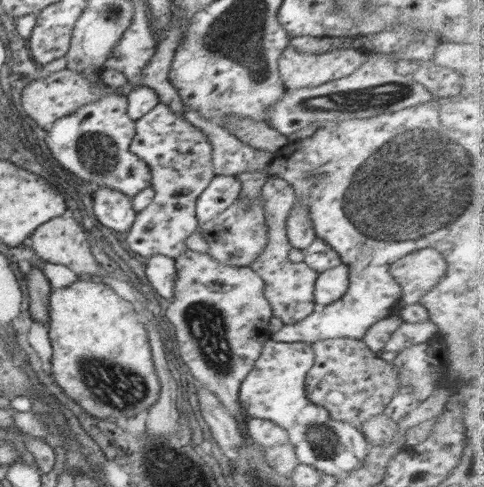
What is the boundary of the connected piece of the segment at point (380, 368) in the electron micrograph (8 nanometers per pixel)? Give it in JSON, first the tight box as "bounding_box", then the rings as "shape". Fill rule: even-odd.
{"bounding_box":[305,338,399,431],"shape":[[[363,338],[324,339],[313,342],[312,349],[315,360],[305,378],[307,398],[339,422],[352,423],[361,431],[361,424],[383,413],[399,389],[398,375],[390,357],[378,357]]]}

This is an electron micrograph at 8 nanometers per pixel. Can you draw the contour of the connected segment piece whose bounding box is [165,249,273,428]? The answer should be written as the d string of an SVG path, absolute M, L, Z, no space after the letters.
M186 249L180 257L176 257L175 266L178 277L174 285L174 297L170 300L165 315L176 326L174 334L180 344L180 358L190 368L192 376L215 394L222 402L223 408L226 408L243 428L246 419L239 403L239 388L260 356L264 343L270 338L268 325L273 312L265 295L266 283L252 267L227 267L214 260L207 252Z

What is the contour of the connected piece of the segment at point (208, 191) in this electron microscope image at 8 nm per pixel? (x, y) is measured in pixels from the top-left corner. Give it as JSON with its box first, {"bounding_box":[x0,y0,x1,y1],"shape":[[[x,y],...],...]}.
{"bounding_box":[195,175,242,225],"shape":[[[215,175],[197,200],[195,211],[199,225],[209,222],[216,215],[220,215],[220,212],[236,201],[241,190],[242,183],[238,177]]]}

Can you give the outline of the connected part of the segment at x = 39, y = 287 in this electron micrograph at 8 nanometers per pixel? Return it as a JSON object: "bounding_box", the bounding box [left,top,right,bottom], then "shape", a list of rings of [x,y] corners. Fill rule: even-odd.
{"bounding_box":[25,267,52,323],"shape":[[[32,267],[25,276],[30,295],[29,312],[36,321],[49,323],[49,302],[52,294],[51,284],[46,275],[37,267]]]}

